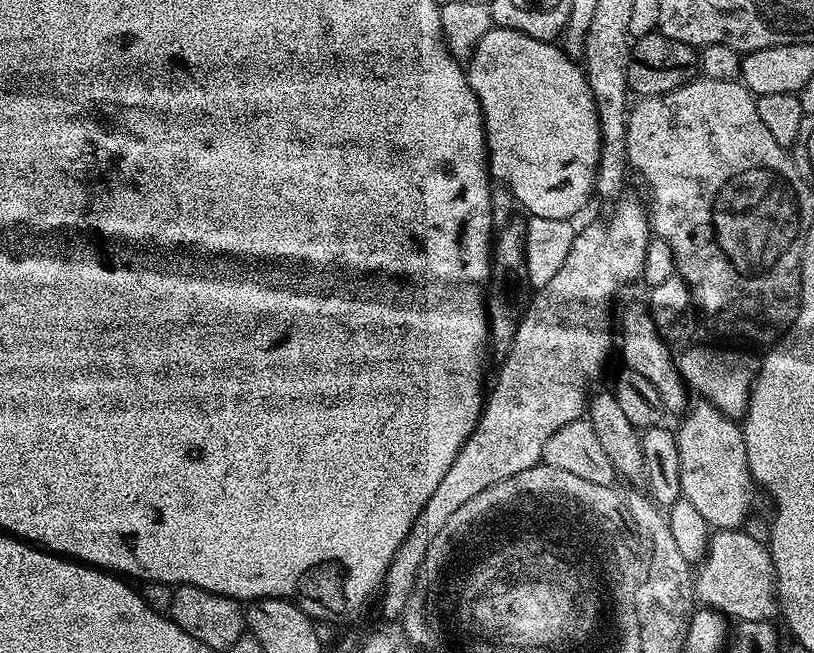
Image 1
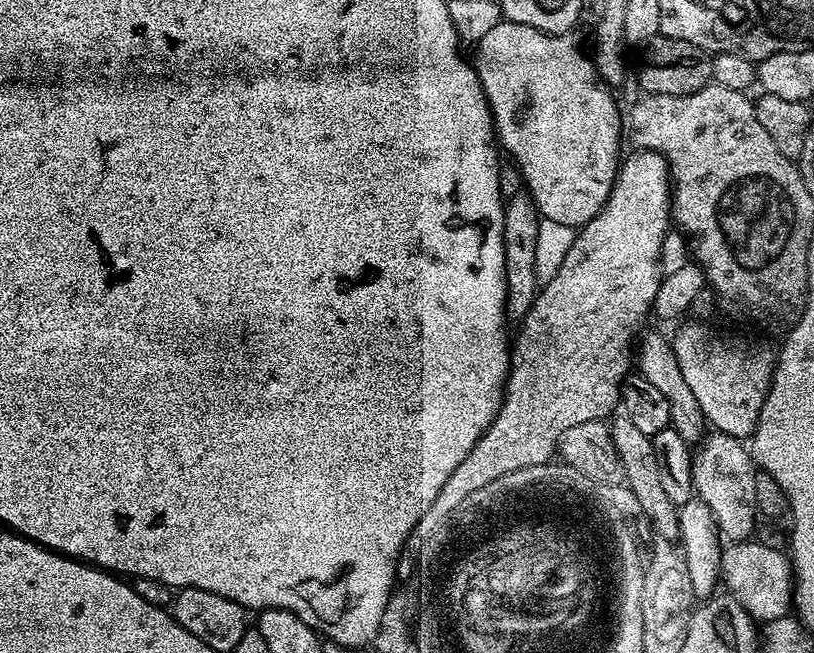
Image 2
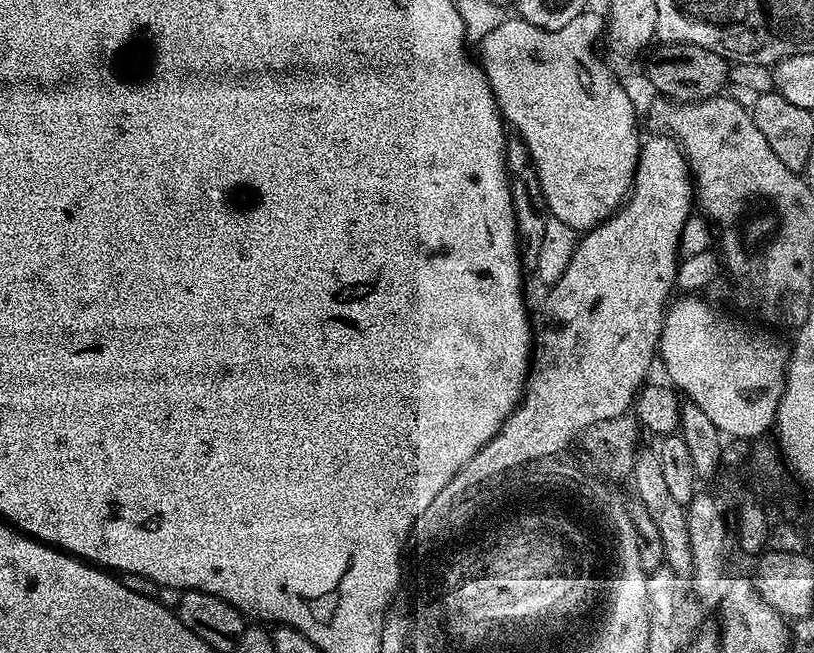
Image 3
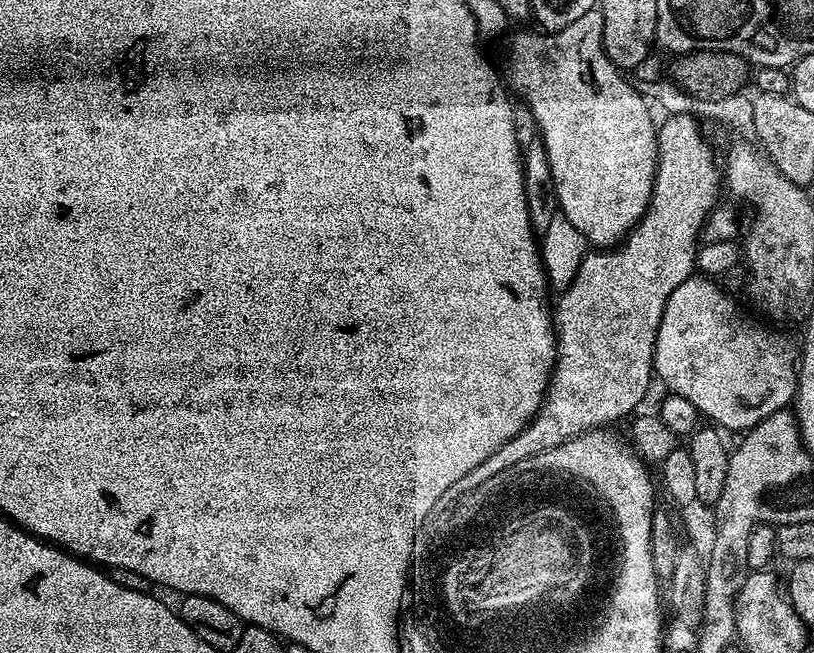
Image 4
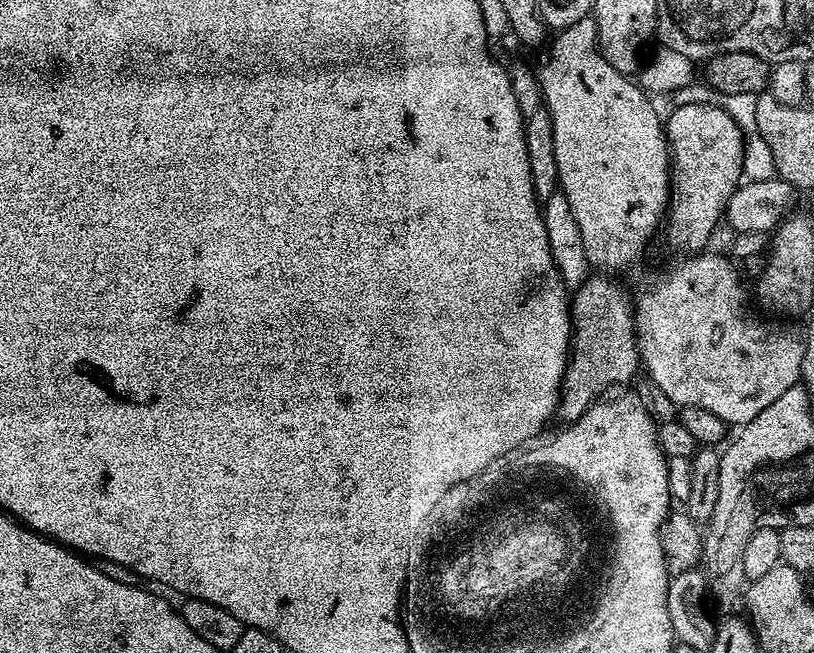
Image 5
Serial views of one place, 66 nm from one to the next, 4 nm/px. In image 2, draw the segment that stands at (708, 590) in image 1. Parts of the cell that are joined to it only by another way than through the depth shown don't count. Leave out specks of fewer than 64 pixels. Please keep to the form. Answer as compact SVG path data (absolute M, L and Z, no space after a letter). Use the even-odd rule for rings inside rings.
M753 538L729 543L721 554L720 574L723 587L736 596L755 621L789 615L794 604L794 577L792 561L783 551L762 546Z

